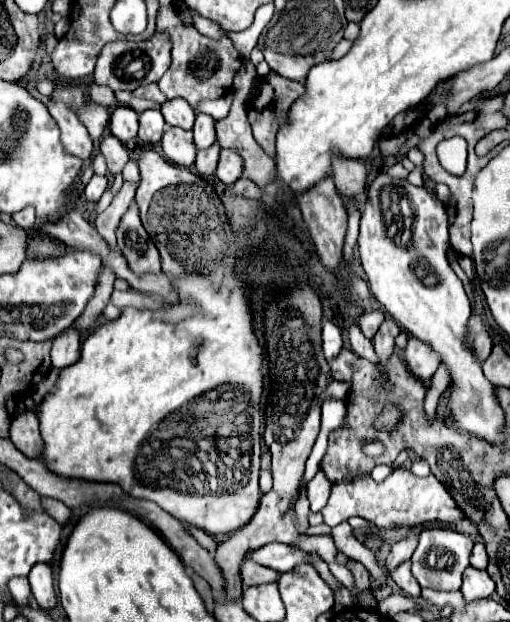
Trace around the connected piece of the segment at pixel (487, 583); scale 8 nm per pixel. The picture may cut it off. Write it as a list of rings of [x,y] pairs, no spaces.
[[[468,567],[462,575],[462,587],[460,587],[464,601],[476,601],[476,599],[486,599],[494,593],[494,581],[486,571]]]

